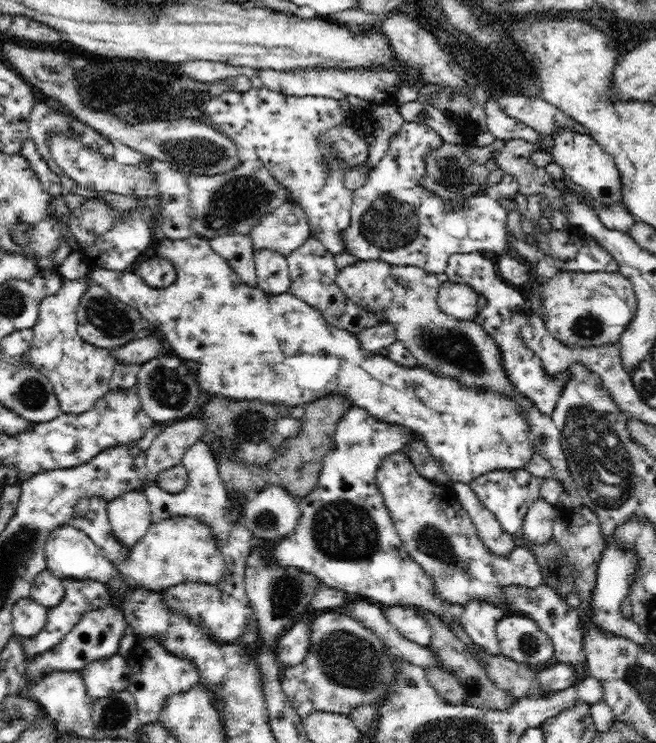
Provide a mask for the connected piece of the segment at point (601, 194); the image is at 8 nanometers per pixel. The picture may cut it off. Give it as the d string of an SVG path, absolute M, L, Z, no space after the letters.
M562 129L561 133L553 135L553 139L550 153L566 177L587 190L594 200L603 202L606 206L619 202L622 198L622 183L617 163L590 135Z

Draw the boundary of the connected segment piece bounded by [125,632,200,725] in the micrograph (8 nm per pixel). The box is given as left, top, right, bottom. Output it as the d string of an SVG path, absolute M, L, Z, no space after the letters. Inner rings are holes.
M135 634L136 640L130 656L132 677L130 684L125 690L130 691L137 704L137 714L142 725L156 722L159 714L166 704L166 698L180 691L190 690L195 683L199 682L200 673L189 658L180 658L168 652L155 638Z

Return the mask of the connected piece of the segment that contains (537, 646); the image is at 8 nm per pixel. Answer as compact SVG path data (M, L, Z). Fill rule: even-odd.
M506 613L495 630L501 654L526 664L546 664L554 654L549 635L531 618Z

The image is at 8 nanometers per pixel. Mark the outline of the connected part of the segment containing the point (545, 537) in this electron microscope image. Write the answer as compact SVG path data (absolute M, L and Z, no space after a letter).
M544 499L530 505L520 531L522 538L534 544L545 545L553 540L553 524L556 521L556 509Z

